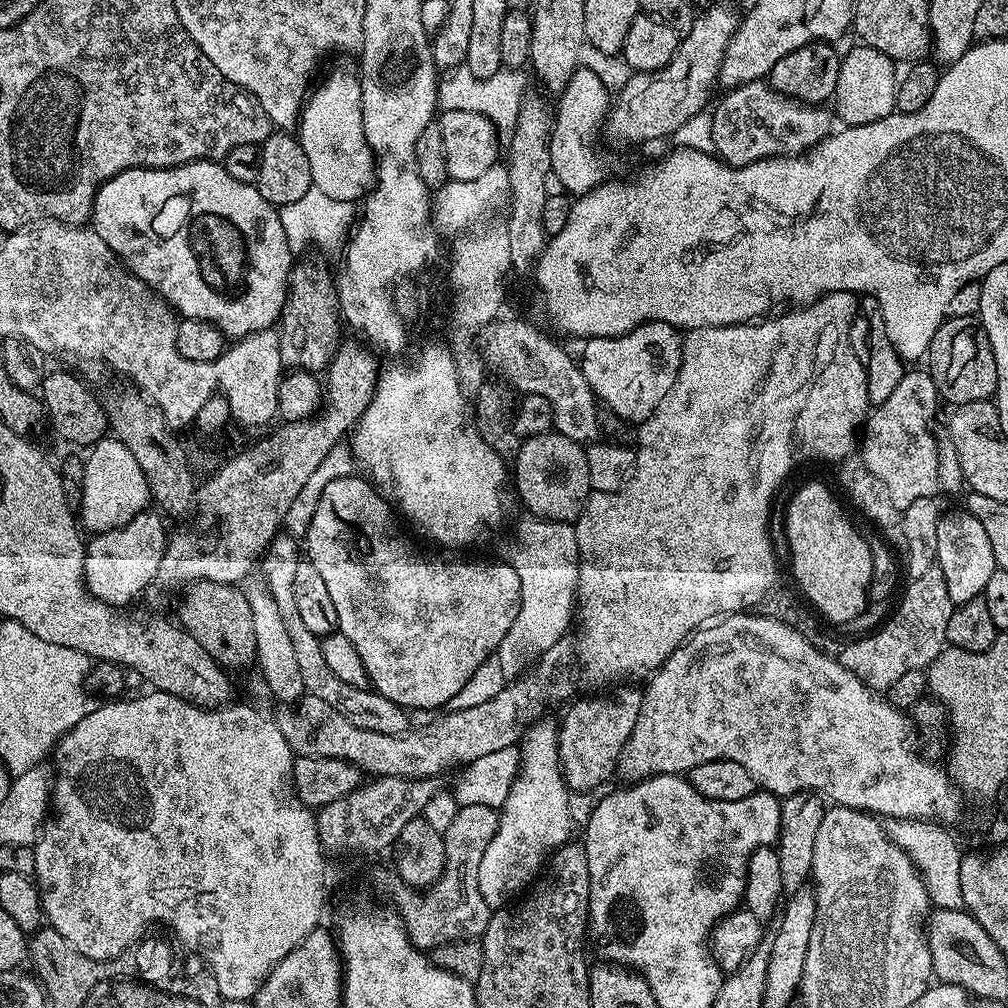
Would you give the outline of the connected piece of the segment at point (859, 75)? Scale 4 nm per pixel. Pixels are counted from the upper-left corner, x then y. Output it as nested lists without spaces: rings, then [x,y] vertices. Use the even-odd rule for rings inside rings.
[[[867,46],[855,47],[848,53],[843,53],[834,97],[835,115],[839,119],[841,116],[844,119],[843,123],[848,126],[878,122],[896,111],[897,65],[882,50],[874,50]]]

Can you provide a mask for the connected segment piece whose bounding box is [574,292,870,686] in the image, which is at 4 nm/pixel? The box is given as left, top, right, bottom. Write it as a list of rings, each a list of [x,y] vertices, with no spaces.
[[[828,292],[818,300],[813,300],[810,304],[797,307],[795,310],[788,310],[785,316],[780,316],[777,320],[773,318],[764,318],[759,322],[749,322],[747,324],[723,324],[717,328],[693,328],[684,336],[684,349],[682,350],[682,366],[678,370],[678,378],[674,382],[674,386],[670,390],[670,394],[666,394],[666,398],[662,398],[662,402],[658,402],[658,406],[654,410],[654,414],[649,420],[643,421],[638,428],[638,443],[635,445],[636,453],[636,473],[632,476],[632,481],[625,484],[618,492],[592,492],[588,497],[588,501],[584,503],[584,508],[580,511],[580,515],[576,517],[574,525],[577,532],[577,550],[579,552],[580,573],[577,576],[576,595],[578,603],[575,605],[574,620],[580,623],[580,629],[574,635],[574,651],[578,661],[578,668],[584,671],[584,676],[592,684],[604,684],[600,686],[616,686],[621,682],[628,682],[631,676],[644,676],[656,671],[662,667],[670,654],[674,654],[674,650],[679,648],[693,632],[705,627],[709,622],[715,621],[717,618],[731,616],[733,614],[743,613],[751,606],[759,605],[760,599],[773,587],[772,584],[776,580],[776,556],[772,553],[772,540],[768,537],[768,511],[772,508],[772,495],[780,488],[780,483],[795,470],[799,464],[804,464],[807,460],[836,460],[835,462],[843,462],[853,455],[852,447],[857,447],[858,433],[861,431],[862,425],[865,423],[866,417],[870,412],[868,395],[866,394],[866,364],[863,359],[856,357],[856,352],[852,349],[852,319],[858,316],[858,300],[851,292]]]

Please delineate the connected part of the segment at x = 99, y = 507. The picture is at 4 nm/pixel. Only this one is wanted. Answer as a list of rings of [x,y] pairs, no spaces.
[[[99,440],[89,452],[92,453],[84,460],[84,485],[78,520],[85,529],[89,528],[89,533],[109,532],[112,528],[121,528],[149,507],[148,483],[142,474],[142,466],[134,462],[134,454],[126,450],[121,440]]]

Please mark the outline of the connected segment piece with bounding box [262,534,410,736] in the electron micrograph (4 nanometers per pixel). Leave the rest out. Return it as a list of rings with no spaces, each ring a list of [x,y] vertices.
[[[277,534],[272,539],[272,545],[264,551],[262,568],[264,564],[263,583],[268,585],[274,602],[278,604],[278,611],[282,614],[282,622],[286,622],[286,630],[294,641],[294,651],[298,657],[298,667],[302,674],[304,691],[314,698],[322,698],[326,706],[338,710],[347,720],[354,722],[362,730],[372,730],[378,734],[390,736],[403,736],[409,731],[410,724],[405,709],[390,702],[386,697],[378,695],[374,690],[365,690],[346,686],[339,678],[334,678],[322,659],[321,637],[310,634],[310,630],[298,615],[298,606],[294,606],[294,573],[298,571],[298,562],[302,559],[302,548],[299,543],[287,534]]]

